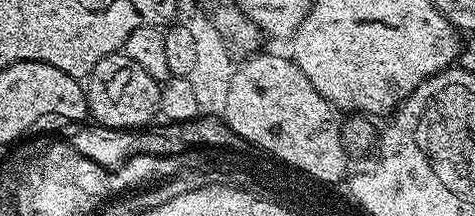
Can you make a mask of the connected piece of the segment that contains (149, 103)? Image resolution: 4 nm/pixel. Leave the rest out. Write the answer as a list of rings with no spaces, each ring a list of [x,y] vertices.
[[[125,53],[110,54],[85,79],[88,115],[98,125],[114,130],[138,130],[156,121],[161,100],[161,83],[153,80]]]

